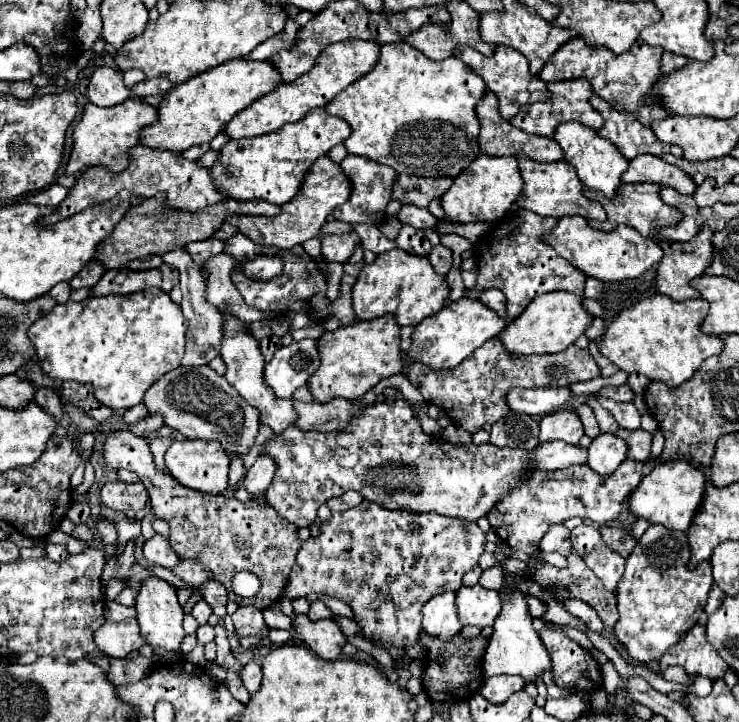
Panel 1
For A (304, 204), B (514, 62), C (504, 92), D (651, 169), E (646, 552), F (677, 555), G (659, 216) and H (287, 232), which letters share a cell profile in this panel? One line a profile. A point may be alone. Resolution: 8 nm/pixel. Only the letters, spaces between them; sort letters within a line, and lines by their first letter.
A H
B C
D
E F
G

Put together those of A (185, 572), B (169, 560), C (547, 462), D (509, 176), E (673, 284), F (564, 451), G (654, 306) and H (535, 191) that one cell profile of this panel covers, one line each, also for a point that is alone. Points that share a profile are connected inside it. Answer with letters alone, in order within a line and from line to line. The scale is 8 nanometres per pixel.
A
B
C F
D
E
G
H

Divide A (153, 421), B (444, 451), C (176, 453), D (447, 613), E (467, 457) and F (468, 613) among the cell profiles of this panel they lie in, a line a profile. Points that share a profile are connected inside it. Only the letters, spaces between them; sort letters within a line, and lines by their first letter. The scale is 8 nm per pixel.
A
B E
C
D
F

